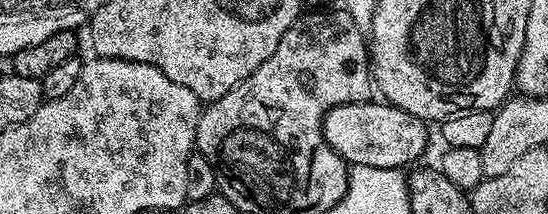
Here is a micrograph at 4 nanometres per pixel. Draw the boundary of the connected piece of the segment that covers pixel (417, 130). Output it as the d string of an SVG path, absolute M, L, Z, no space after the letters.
M365 102L363 104L343 104L334 106L324 115L324 137L326 142L349 165L378 166L379 168L407 169L407 164L415 165L420 155L428 148L429 125L401 108L387 102Z

